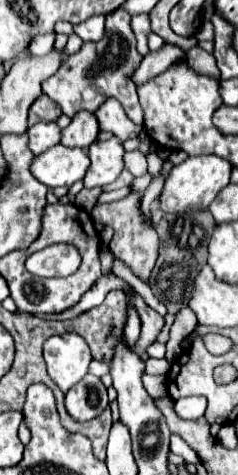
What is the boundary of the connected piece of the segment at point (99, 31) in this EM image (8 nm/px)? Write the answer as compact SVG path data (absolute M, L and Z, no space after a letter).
M91 16L85 22L79 22L75 26L75 32L85 40L85 42L97 42L103 38L105 32L105 16Z

